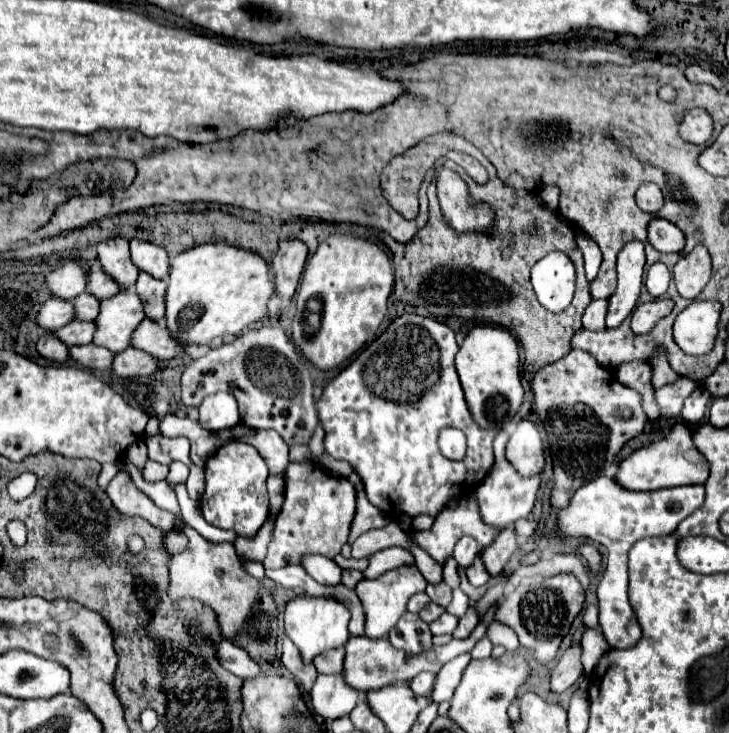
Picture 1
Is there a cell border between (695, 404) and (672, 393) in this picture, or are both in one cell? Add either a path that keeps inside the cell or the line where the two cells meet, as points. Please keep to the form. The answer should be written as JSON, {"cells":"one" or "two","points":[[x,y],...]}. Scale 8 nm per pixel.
{"cells":"two","points":[[680,416],[685,400],[699,386]]}

